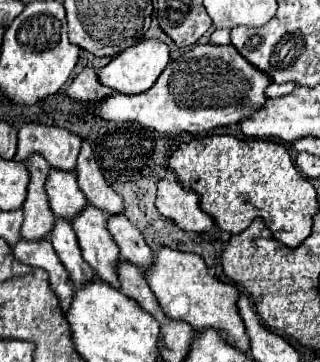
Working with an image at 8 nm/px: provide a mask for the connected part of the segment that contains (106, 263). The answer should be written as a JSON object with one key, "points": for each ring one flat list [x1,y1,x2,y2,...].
{"points":[[88,205,86,211,72,221,72,227,78,235,84,259,96,269,98,277,104,283,120,289,120,279,116,273,120,263,120,251,110,231,106,229,108,217,110,215,104,215,104,211,96,211,96,207]]}

